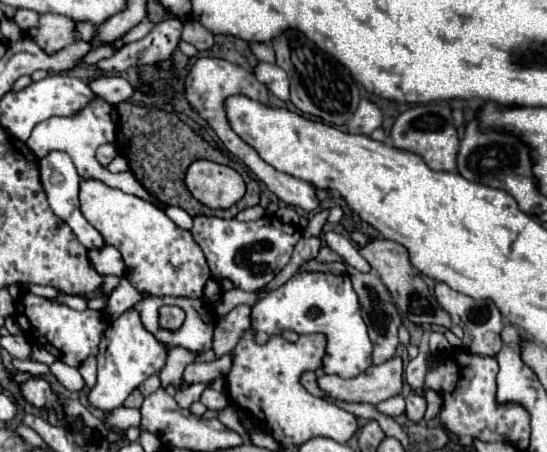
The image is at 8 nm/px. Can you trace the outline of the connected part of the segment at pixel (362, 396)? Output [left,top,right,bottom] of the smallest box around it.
[318,358,404,404]

